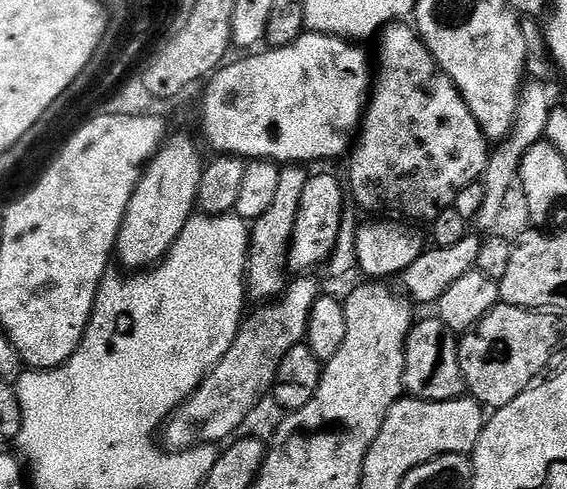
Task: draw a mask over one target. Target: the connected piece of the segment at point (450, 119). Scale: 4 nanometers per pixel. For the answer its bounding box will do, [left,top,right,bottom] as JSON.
[348,19,492,223]

